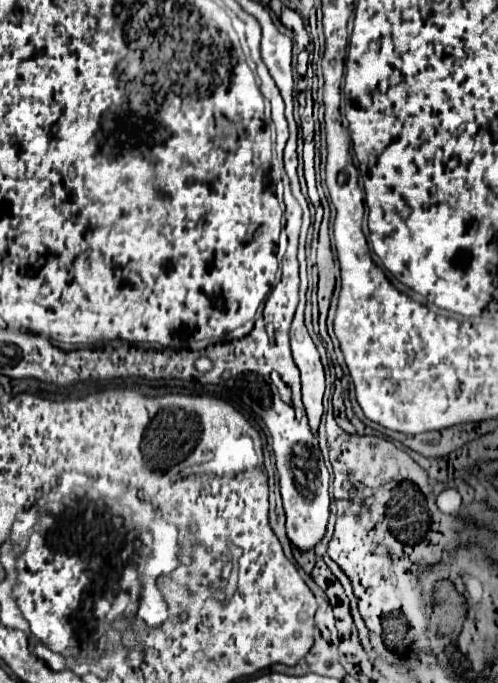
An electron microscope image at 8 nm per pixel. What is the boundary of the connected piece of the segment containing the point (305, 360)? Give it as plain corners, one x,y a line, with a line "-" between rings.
300,257
300,303
290,329
290,347
296,367
300,369
302,383
302,403
306,407
308,425
314,435
318,435
318,425
322,417
322,395
324,395
324,367
320,363
318,349
314,347
306,327
304,327
304,303
306,303
306,259

